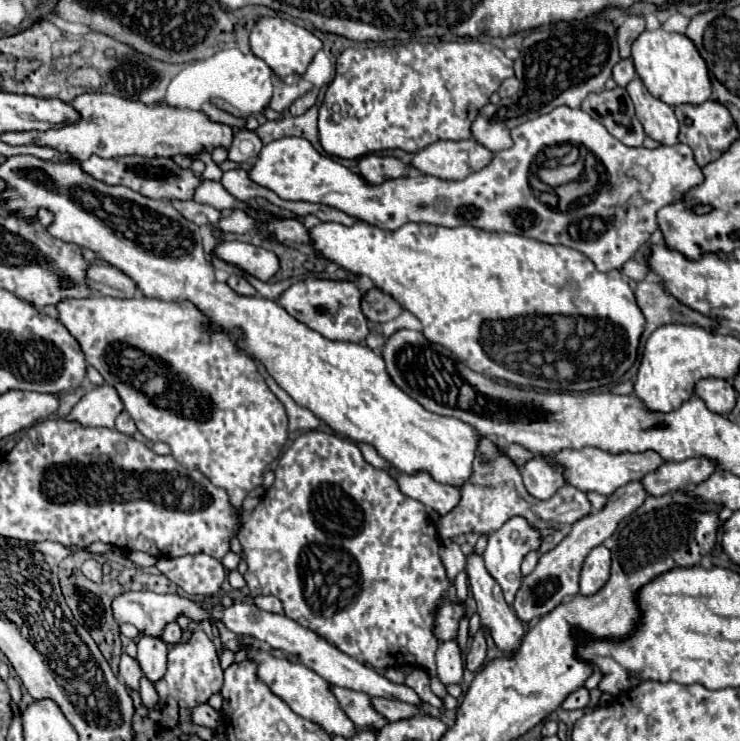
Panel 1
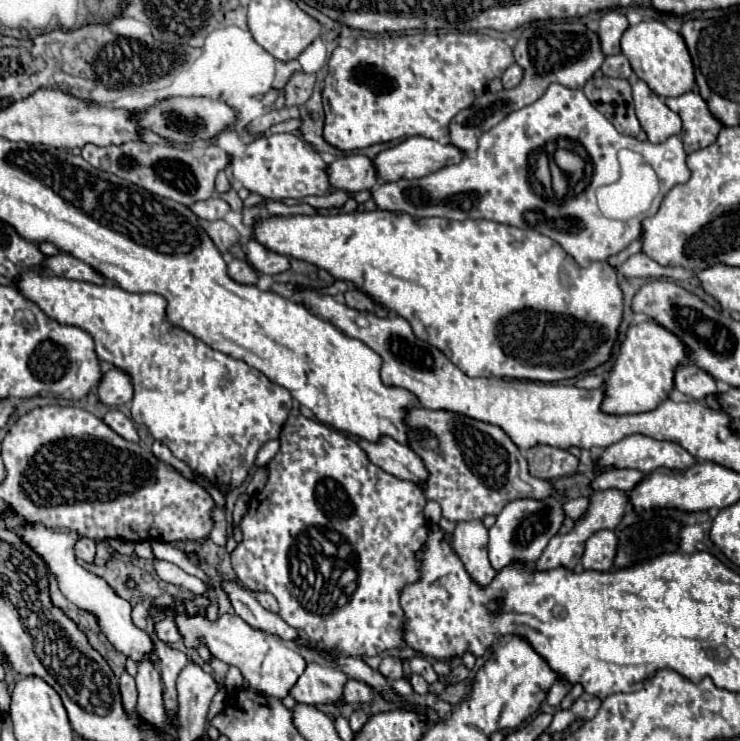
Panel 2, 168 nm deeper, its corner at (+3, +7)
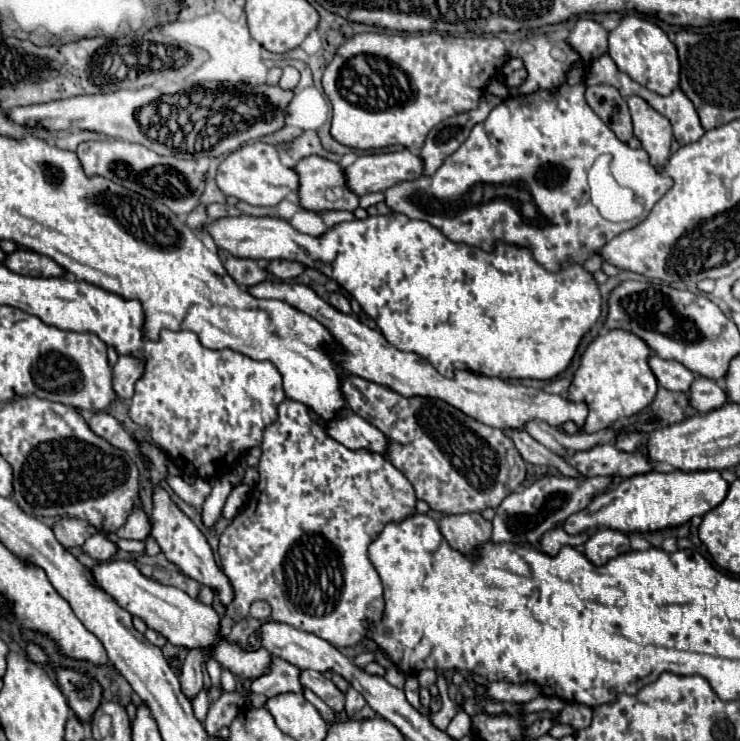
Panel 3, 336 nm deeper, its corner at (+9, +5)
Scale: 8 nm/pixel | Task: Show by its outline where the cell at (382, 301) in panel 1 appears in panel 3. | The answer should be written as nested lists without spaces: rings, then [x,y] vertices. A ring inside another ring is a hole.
[[[334,292],[334,294],[330,294],[330,300],[328,300],[336,310],[340,310],[340,312],[344,312],[344,314],[352,314],[352,308],[350,308],[350,302],[348,302],[348,298],[344,296],[344,294],[340,294],[340,292]]]

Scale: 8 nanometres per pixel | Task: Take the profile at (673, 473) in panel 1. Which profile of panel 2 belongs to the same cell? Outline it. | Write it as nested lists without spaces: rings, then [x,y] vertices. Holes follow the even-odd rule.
[[[606,470],[604,474],[596,474],[596,478],[590,482],[592,490],[608,490],[608,488],[616,488],[616,490],[632,490],[640,480],[644,478],[644,474],[640,470]]]

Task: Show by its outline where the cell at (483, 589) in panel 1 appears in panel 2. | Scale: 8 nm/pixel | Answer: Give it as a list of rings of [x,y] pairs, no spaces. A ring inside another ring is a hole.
[[[482,520],[472,522],[458,522],[452,532],[452,548],[460,556],[462,564],[466,566],[468,574],[480,584],[486,586],[496,576],[488,560],[488,528]]]

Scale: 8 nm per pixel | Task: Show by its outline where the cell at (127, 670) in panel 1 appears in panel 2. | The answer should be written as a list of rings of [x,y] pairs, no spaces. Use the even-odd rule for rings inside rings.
[[[124,672],[122,678],[120,678],[120,694],[122,694],[122,704],[124,704],[124,710],[128,716],[134,714],[134,708],[136,708],[136,698],[138,698],[138,692],[136,692],[136,682],[134,678]]]

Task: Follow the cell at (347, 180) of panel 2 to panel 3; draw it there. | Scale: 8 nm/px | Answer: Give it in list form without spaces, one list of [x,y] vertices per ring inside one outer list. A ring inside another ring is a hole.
[[[308,156],[300,160],[294,170],[300,178],[300,206],[312,212],[324,210],[356,210],[358,196],[348,188],[346,174],[340,164]]]

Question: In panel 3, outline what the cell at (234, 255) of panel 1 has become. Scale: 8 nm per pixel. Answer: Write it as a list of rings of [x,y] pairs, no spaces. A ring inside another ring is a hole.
[[[272,260],[272,262],[268,262],[266,270],[268,270],[272,276],[280,278],[280,280],[292,280],[292,278],[296,278],[298,274],[302,274],[304,264],[290,262],[290,260]]]

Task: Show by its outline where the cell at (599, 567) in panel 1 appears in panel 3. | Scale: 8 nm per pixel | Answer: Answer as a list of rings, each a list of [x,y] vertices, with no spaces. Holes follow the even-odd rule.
[[[600,528],[584,544],[584,554],[594,566],[604,566],[608,560],[630,550],[628,536],[610,528]]]

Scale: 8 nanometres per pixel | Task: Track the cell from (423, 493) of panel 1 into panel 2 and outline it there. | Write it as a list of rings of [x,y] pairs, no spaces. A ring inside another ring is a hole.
[[[382,436],[376,444],[368,440],[358,440],[360,446],[364,446],[364,452],[376,466],[382,470],[394,474],[396,478],[402,480],[412,480],[416,484],[426,482],[428,472],[422,464],[422,460],[410,450],[410,446],[396,442],[390,436]]]

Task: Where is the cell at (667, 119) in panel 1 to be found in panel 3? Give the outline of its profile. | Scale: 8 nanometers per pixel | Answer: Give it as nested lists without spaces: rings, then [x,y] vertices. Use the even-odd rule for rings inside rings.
[[[630,96],[628,106],[634,122],[634,136],[642,142],[642,148],[650,154],[650,162],[654,166],[664,166],[670,156],[672,142],[670,120],[660,112],[656,112],[640,96]]]

